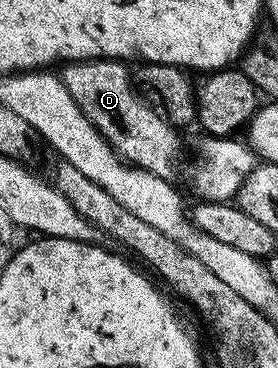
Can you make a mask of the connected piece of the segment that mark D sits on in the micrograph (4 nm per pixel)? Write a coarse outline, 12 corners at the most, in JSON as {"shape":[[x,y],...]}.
{"shape":[[123,61],[60,77],[127,164],[173,177],[179,129],[142,101]]}

